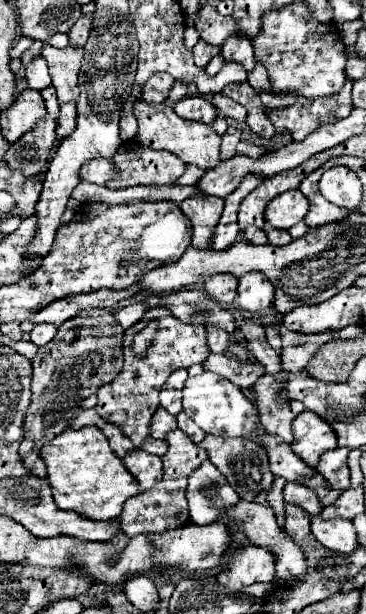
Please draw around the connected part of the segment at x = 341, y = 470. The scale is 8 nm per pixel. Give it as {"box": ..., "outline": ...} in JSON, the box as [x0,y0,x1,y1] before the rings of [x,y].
{"box":[316,448,350,490],"outline":[[[348,448],[330,450],[320,458],[320,464],[316,466],[316,470],[328,480],[328,484],[332,488],[346,490],[350,486],[350,470],[348,470],[348,464],[346,464],[348,452],[350,452]]]}

